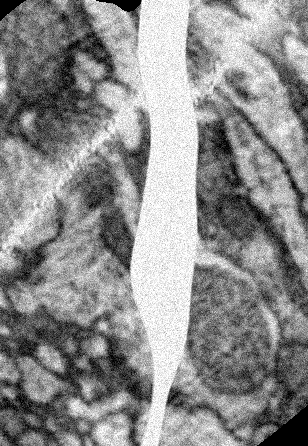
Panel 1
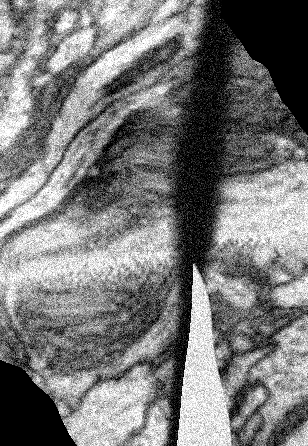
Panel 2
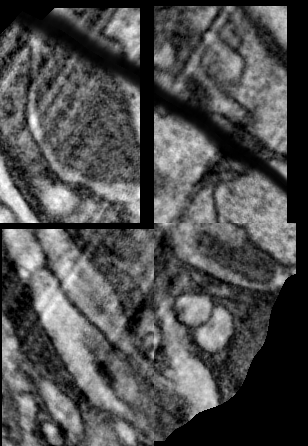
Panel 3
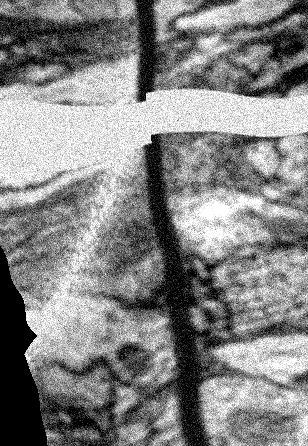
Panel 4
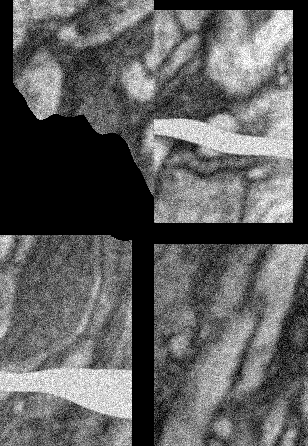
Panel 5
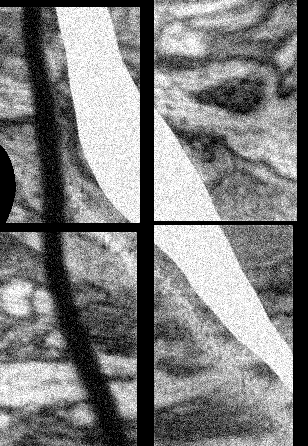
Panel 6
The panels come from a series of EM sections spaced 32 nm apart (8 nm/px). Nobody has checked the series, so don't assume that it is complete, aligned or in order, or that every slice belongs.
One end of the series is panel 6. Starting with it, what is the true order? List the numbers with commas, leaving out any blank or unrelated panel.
6, 5, 4, 3, 2, 1

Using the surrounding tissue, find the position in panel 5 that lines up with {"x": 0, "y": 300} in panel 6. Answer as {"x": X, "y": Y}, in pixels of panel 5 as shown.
{"x": 136, "y": 100}

